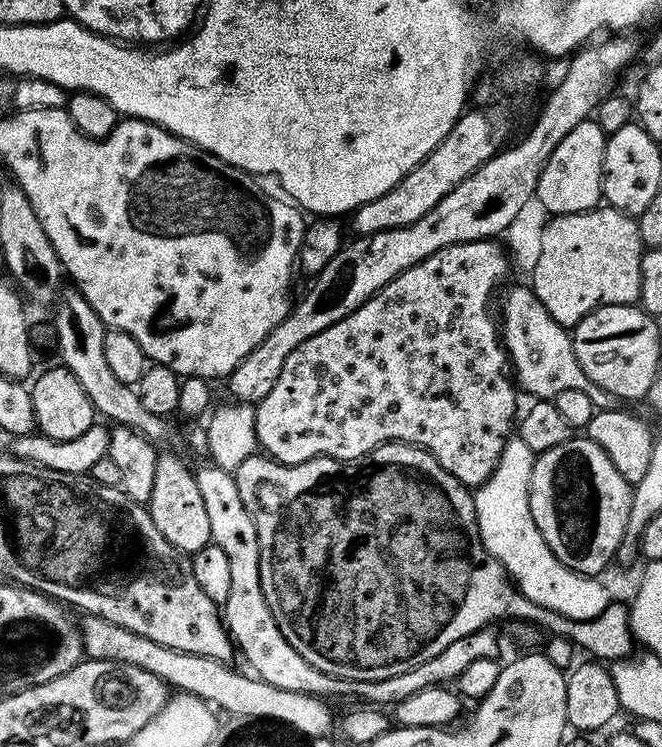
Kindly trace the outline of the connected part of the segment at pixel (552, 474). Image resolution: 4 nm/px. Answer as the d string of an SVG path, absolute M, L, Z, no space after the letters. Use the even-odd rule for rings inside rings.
M570 438L566 442L562 442L558 446L554 446L536 456L536 461L530 474L530 490L528 491L530 494L530 510L542 538L546 538L546 546L550 546L550 550L554 550L556 557L567 568L573 568L575 572L581 572L587 576L599 577L601 572L613 563L614 557L620 551L620 544L624 540L624 531L628 525L633 485L628 484L626 478L622 478L622 474L618 474L618 470L614 470L614 462L610 462L610 458L606 458L606 450L602 450L602 446L598 446L594 441L587 438L576 439Z

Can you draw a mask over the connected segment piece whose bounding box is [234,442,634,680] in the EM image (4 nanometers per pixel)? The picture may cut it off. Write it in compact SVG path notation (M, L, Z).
M393 442L378 446L365 456L356 460L335 460L333 456L319 456L301 464L278 466L276 461L264 454L254 454L242 462L234 473L238 482L238 494L242 494L242 502L254 518L254 526L258 530L258 546L260 547L260 573L262 574L262 594L266 594L266 606L270 606L270 614L274 614L274 622L278 622L278 630L318 670L331 676L339 676L342 680L381 680L394 674L402 674L406 670L416 668L428 659L442 654L452 642L466 638L482 628L494 624L494 620L525 620L528 624L537 624L545 628L545 633L554 636L567 636L577 649L589 652L589 657L600 662L613 662L633 655L634 639L629 609L623 603L612 602L602 614L592 620L567 620L552 608L538 606L538 602L530 602L516 587L499 562L484 548L480 541L480 531L476 525L476 501L473 493L465 488L454 474L446 471L425 448L417 448L414 444Z

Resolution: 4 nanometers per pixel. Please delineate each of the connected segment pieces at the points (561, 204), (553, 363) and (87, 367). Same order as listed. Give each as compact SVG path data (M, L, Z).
M589 118L578 122L558 146L554 146L554 154L546 162L546 166L540 172L538 186L536 187L535 199L540 200L542 207L552 216L565 216L566 214L578 214L579 212L591 212L593 208L601 203L604 191L604 141L606 133L602 126L596 124L595 119Z
M531 287L509 290L508 297L504 300L502 339L515 383L521 393L529 392L536 400L552 400L558 394L562 394L562 390L582 390L582 394L588 395L590 402L594 402L597 409L613 407L613 396L594 382L590 382L586 370L582 370L574 354L569 329L550 318L546 306L538 302Z
M74 286L61 287L55 301L56 320L56 348L60 352L59 363L78 378L82 390L86 390L86 398L96 407L97 413L105 421L113 420L111 423L123 428L133 428L136 432L150 441L161 442L168 436L169 421L158 414L150 414L146 406L142 406L140 393L133 385L121 382L106 363L106 346L104 345L104 334L106 325L98 318L98 314L86 302L84 295Z

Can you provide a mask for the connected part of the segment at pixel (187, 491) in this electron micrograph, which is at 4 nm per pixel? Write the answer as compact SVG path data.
M157 455L154 466L154 486L150 490L147 505L154 526L162 530L162 538L170 542L181 554L191 554L202 550L212 543L210 521L206 514L206 505L202 502L202 494L198 494L196 473L187 468L176 456Z

